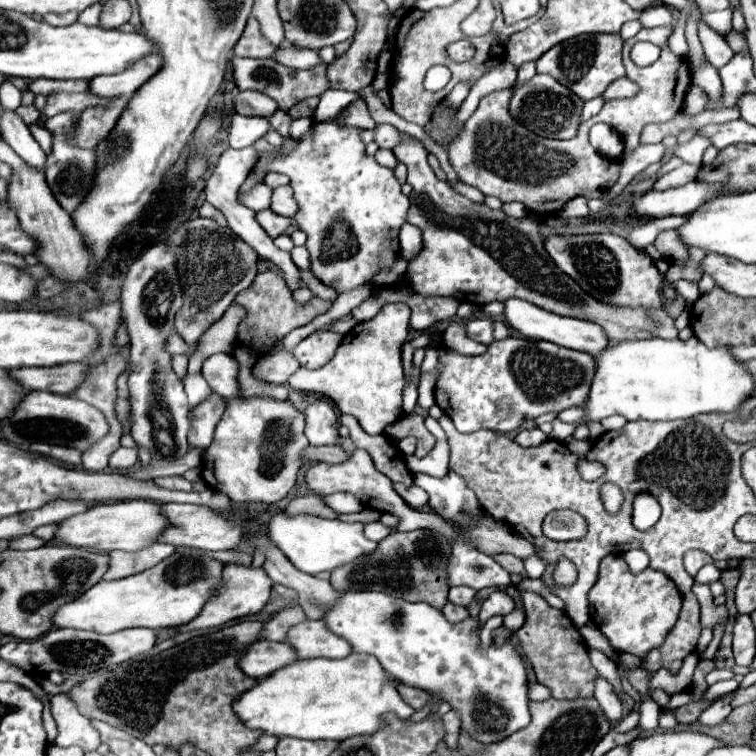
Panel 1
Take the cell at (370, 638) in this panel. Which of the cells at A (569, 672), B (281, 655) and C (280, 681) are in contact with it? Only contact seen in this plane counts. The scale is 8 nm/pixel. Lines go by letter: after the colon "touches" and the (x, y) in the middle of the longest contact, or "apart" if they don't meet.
A: touches (520, 649)
B: apart
C: touches (378, 662)

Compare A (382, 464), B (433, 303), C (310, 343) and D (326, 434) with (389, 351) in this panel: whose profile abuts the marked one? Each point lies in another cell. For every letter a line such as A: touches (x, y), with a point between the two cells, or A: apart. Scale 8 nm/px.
A: touches (360, 424)
B: touches (388, 304)
C: touches (328, 361)
D: touches (333, 403)

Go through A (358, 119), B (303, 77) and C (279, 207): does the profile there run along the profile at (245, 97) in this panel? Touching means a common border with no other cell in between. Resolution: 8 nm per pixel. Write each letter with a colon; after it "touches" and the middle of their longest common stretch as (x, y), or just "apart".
A: apart
B: touches (264, 94)
C: apart

